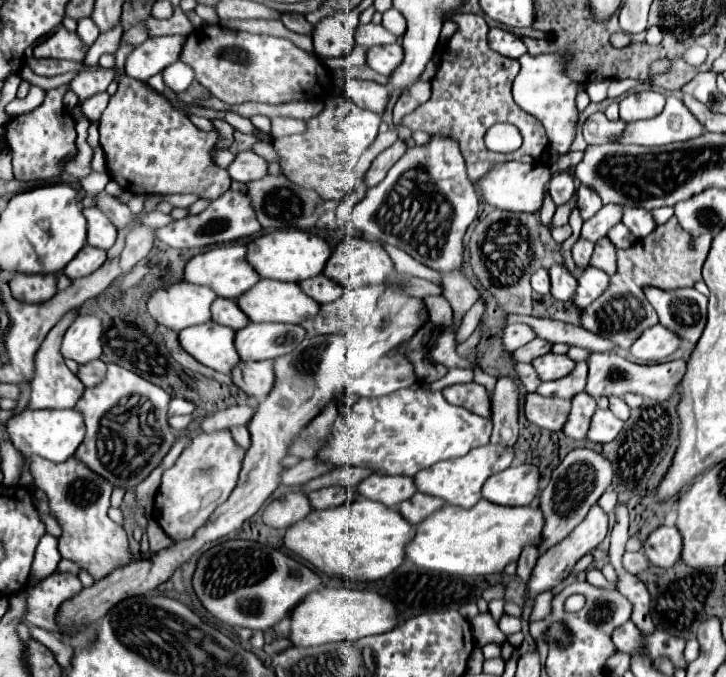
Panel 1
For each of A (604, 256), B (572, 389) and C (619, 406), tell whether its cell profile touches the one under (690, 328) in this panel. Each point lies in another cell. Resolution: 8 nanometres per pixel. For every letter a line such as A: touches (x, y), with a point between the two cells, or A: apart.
A: apart
B: apart
C: apart

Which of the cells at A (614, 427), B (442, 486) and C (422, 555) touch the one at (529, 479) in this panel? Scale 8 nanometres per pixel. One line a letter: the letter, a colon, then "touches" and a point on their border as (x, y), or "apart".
A: apart
B: touches (490, 476)
C: touches (505, 505)

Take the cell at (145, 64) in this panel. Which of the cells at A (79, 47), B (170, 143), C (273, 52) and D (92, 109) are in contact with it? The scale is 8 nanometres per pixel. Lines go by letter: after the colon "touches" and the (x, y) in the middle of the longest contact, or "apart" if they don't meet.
A: apart
B: touches (137, 78)
C: touches (182, 47)
D: apart

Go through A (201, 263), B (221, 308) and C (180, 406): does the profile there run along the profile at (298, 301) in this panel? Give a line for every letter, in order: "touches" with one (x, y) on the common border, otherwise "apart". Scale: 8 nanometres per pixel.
A: touches (249, 289)
B: touches (242, 311)
C: apart

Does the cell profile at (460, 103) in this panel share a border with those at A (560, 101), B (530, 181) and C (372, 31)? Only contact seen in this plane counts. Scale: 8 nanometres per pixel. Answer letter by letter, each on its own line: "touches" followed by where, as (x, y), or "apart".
A: touches (525, 110)
B: touches (507, 161)
C: apart

